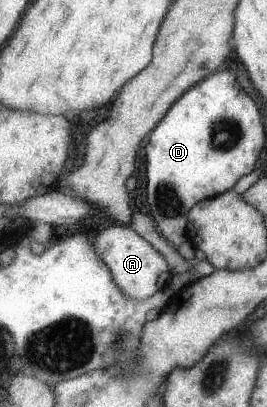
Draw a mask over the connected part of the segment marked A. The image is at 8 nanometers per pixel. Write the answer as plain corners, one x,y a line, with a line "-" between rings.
113,224
97,233
92,242
95,254
109,269
112,281
119,290
129,299
140,301
167,288
173,274
163,257
131,226

